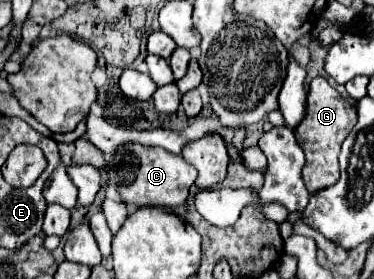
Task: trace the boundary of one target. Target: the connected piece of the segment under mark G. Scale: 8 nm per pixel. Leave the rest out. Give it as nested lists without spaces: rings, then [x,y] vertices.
[[[316,77],[310,83],[308,91],[308,105],[306,105],[306,117],[304,121],[294,129],[296,141],[300,143],[306,165],[302,169],[304,183],[310,193],[316,193],[324,187],[332,185],[332,173],[338,171],[338,153],[342,141],[352,131],[352,123],[356,123],[356,107],[348,103],[324,77]]]

